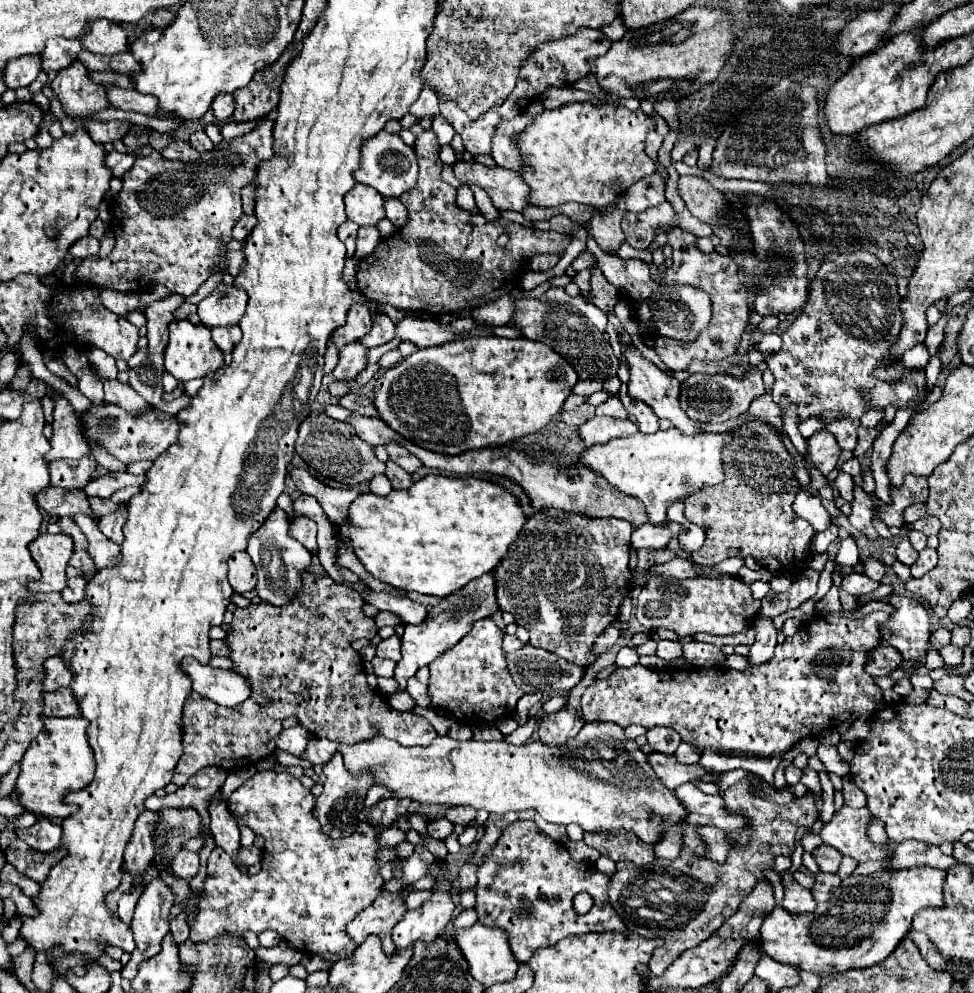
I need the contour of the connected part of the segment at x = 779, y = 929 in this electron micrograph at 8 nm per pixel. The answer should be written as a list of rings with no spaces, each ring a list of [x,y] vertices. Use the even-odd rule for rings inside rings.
[[[927,865],[903,871],[879,871],[843,881],[837,887],[839,891],[833,893],[833,899],[819,905],[817,915],[793,915],[783,907],[775,907],[761,925],[763,953],[779,963],[795,965],[823,977],[877,965],[885,961],[907,935],[911,919],[919,909],[943,905],[943,879],[945,871]],[[839,911],[857,911],[857,919],[843,919]]]

